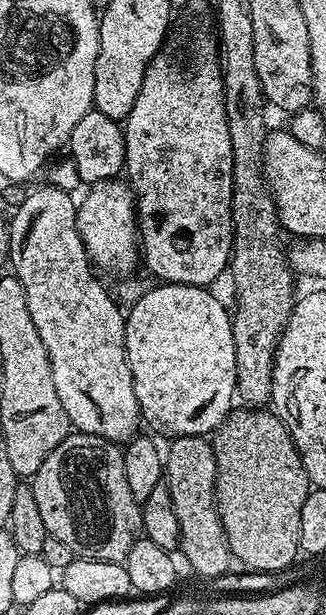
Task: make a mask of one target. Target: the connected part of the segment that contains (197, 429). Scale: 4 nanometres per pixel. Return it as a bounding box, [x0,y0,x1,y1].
[125,283,237,437]

